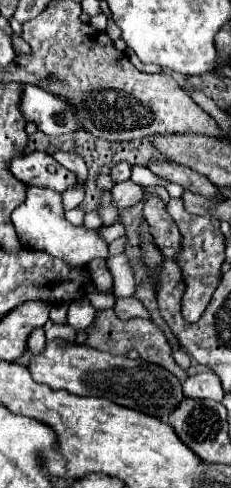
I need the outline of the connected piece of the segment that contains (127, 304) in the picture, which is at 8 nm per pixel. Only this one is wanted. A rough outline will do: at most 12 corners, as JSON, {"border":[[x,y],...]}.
{"border":[[116,299],[120,319],[150,319],[138,299]]}

